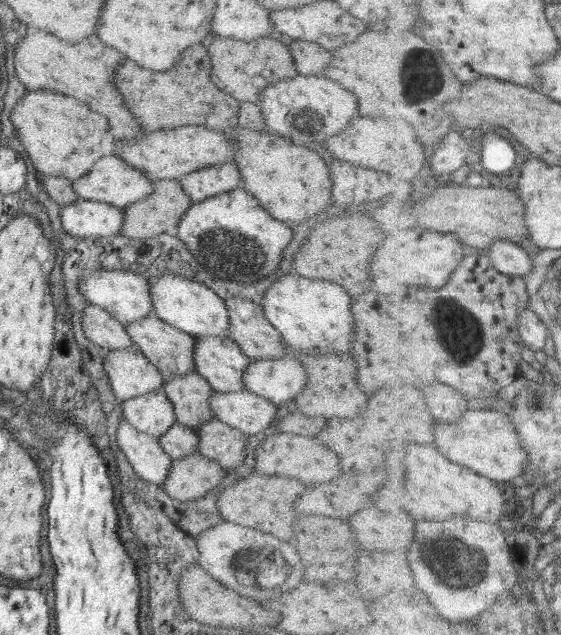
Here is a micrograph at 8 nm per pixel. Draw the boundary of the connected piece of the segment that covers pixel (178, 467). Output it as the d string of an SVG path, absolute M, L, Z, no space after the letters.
M196 451L183 458L174 459L163 486L175 500L189 501L190 499L199 499L207 496L211 490L215 490L221 484L226 474L231 473L224 469L216 460Z

